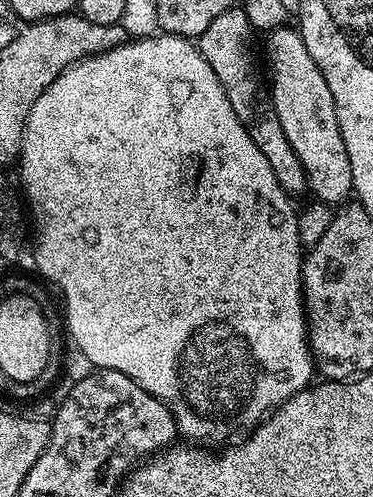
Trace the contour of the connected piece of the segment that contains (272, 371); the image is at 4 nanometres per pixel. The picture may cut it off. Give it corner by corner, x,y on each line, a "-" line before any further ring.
161,32
161,33
158,33
158,34
157,34
157,35
156,35
156,36
152,36
152,37
138,37
138,38
137,38
137,39
136,39
136,40
126,40
126,41
125,41
125,42
124,42
124,44
122,44
122,46
116,46
116,47
115,47
115,48
111,48
111,49
110,49
110,50
108,50
108,51
107,51
107,52
103,52
103,53
102,53
102,54
96,54
96,55
95,55
95,56
91,56
91,57
90,57
90,58
84,58
84,59
83,59
83,61
82,61
82,62
77,62
77,63
76,63
76,64
74,64
74,66
69,66
69,67
67,67
67,69
66,69
66,70
65,70
65,71
64,71
64,72
63,72
63,73
61,73
61,74
60,74
60,76
59,76
59,77
57,77
57,79
56,79
56,80
55,80
55,81
54,81
54,82
52,82
52,83
51,83
51,84
50,84
50,85
49,85
49,86
48,86
48,87
47,87
47,89
46,89
46,90
45,90
45,91
44,91
44,92
43,92
43,96
42,96
42,97
41,97
41,98
40,98
40,99
39,99
39,100
35,100
35,104
34,104
34,105
33,105
33,107
32,107
32,108
31,108
31,112
30,112
30,113
29,113
29,115
28,115
28,116
27,116
27,124
26,124
26,125
25,125
25,141
24,141
24,143
23,143
23,162
24,162
24,158
25,158
25,198
26,198
26,199
25,199
25,198
24,198
24,201
25,201
25,202
26,202
26,203
27,203
27,206
28,206
28,202
27,202
27,201
29,201
29,206
30,206
30,208
31,208
31,209
33,209
33,234
34,234
34,236
35,236
35,237
37,237
37,262
38,262
38,264
39,264
39,265
41,265
41,274
42,274
42,276
41,276
41,275
40,275
40,277
41,277
41,278
42,278
42,279
45,279
45,278
50,278
50,280
51,280
51,281
53,281
53,282
54,282
54,284
55,284
55,285
57,285
57,286
58,286
58,288
59,288
59,289
61,289
61,294
62,294
62,296
63,296
63,297
65,297
65,310
64,310
64,306
63,306
63,322
66,322
66,324
67,324
67,325
69,325
69,334
70,334
70,336
71,336
71,337
73,337
73,341
71,341
71,342
72,342
72,345
73,345
73,346
74,346
74,347
77,347
77,348
78,348
78,349
80,349
80,350
81,350
81,351
82,351
82,352
83,352
83,354
84,354
84,355
86,355
86,356
87,356
87,357
88,357
88,359
89,359
89,360
91,360
91,364
92,364
92,365
93,365
93,367
94,367
94,368
96,368
96,369
98,369
98,370
114,370
114,371
115,371
115,372
123,372
123,376
127,376
127,377
128,377
128,378
130,378
130,379
131,379
131,380
135,380
135,381
136,381
136,382
137,382
137,383
138,383
138,384
139,384
139,385
141,385
141,387
143,387
143,388
144,388
144,390
146,390
146,391
147,391
147,392
151,392
151,396
155,396
155,397
156,397
156,398
157,398
157,399
158,399
158,400
159,400
159,401
160,401
160,402
161,402
161,403
162,403
162,404
163,404
163,405
164,405
164,406
168,406
168,407
169,407
169,410
170,410
170,411
171,411
171,412
172,412
172,414
173,414
173,418
174,418
174,420
175,420
175,421
177,421
177,433
178,433
178,435
180,435
180,437
181,437
181,438
182,438
182,439
185,439
185,440
188,440
188,441
189,441
189,442
190,442
190,443
193,443
193,444
196,444
196,445
197,445
197,446
198,446
198,447
201,447
201,448
213,448
213,447
216,447
216,446
213,446
213,445
215,445
215,444
216,444
216,442
221,442
221,443
220,443
220,444
225,444
225,443
228,443
228,442
229,442
229,441
230,441
230,439
232,439
232,438
229,438
229,437
231,437
231,436
232,436
232,434
237,434
237,433
239,433
239,432
240,432
240,430
242,430
242,432
248,432
248,431
250,431
250,430
252,430
252,429
254,429
254,428
256,428
256,427
257,427
257,426
258,426
258,424
260,424
260,423
261,423
261,422
264,422
264,421
265,421
265,419
266,419
266,417
267,417
267,416
268,416
268,415
270,415
270,414
272,414
272,413
273,413
273,411
274,411
274,410
276,410
276,409
277,409
277,407
278,407
278,406
281,406
281,405
283,405
283,403
285,403
285,401
287,401
287,399
289,399
289,398
290,398
290,397
291,397
291,396
295,396
295,395
296,395
296,394
298,394
298,392
299,392
299,391
300,391
300,390
307,390
307,389
309,389
309,387
310,387
310,385
311,385
311,383
312,383
312,382
313,382
313,381
314,381
314,378
315,378
315,363
314,363
314,361
313,361
313,354
312,354
312,353
311,353
311,351
310,351
310,350
309,350
309,332
308,332
308,329
307,329
307,323
306,323
306,320
305,320
305,304
304,304
304,301
303,301
303,299
302,299
302,296
301,296
301,263
302,263
302,261
303,261
303,245
302,245
302,244
301,244
301,242
300,242
300,238
299,238
299,226
298,226
298,224
297,224
297,216
298,216
298,211
297,211
297,210
296,210
296,209
295,209
295,208
294,208
294,210
293,210
293,202
294,202
294,199
293,199
293,198
292,198
292,197
290,197
290,195
287,195
287,194
285,194
285,193
284,193
284,192
283,192
283,188
279,188
279,180
275,180
275,172
271,172
271,164
267,164
267,156
263,156
263,152
262,152
262,151
261,151
261,149
260,149
260,148
259,148
259,144
255,144
255,140
251,140
251,136
250,136
250,135
249,135
249,133
248,133
248,132
247,132
247,128
246,128
246,127
245,127
245,126
244,126
244,125
243,125
243,124
242,124
242,123
241,123
241,121
240,121
240,120
239,120
239,116
235,116
235,108
231,108
231,100
227,100
227,92
223,92
223,84
219,84
219,76
215,76
215,72
211,72
211,64
207,64
207,60
206,60
206,59
205,59
205,58
204,58
204,56
203,56
203,55
202,55
202,54
201,54
201,51
200,51
200,50
198,50
198,49
197,49
197,47
196,47
196,45
194,45
194,43
193,43
193,42
192,42
192,41
190,41
190,39
188,39
188,38
181,38
181,37
179,37
179,36
178,36
178,35
177,35
177,34
167,34
167,33
164,33
164,32

